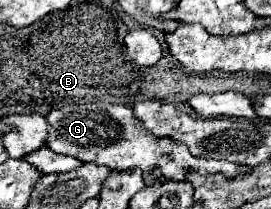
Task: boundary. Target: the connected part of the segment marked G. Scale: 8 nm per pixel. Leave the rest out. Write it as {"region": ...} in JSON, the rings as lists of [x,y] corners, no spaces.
{"region":[[[89,102],[89,104],[69,104],[57,108],[47,114],[47,122],[51,126],[47,148],[57,154],[73,156],[81,162],[95,162],[109,166],[111,170],[129,170],[141,168],[145,184],[151,184],[151,170],[159,168],[165,180],[185,180],[189,170],[199,174],[207,172],[221,172],[227,178],[237,174],[249,174],[249,166],[237,166],[225,160],[207,160],[207,158],[193,158],[183,142],[173,138],[155,138],[149,130],[143,128],[143,122],[133,116],[133,110],[127,106],[115,106],[107,102]]]}

